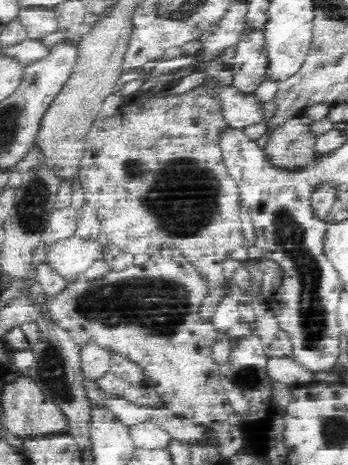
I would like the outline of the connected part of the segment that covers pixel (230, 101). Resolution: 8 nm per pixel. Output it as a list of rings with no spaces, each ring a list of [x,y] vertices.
[[[234,86],[219,90],[224,118],[232,128],[240,130],[256,124],[268,125],[269,121],[264,116],[264,105],[258,98],[238,92]]]

